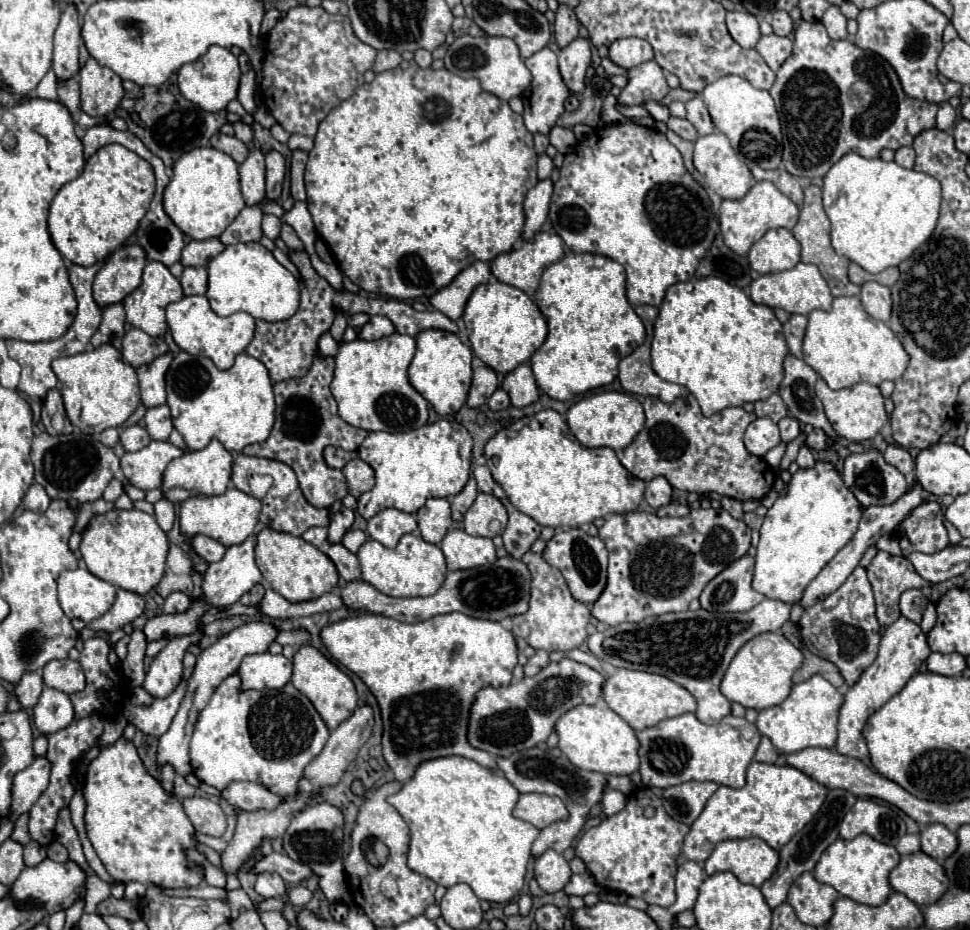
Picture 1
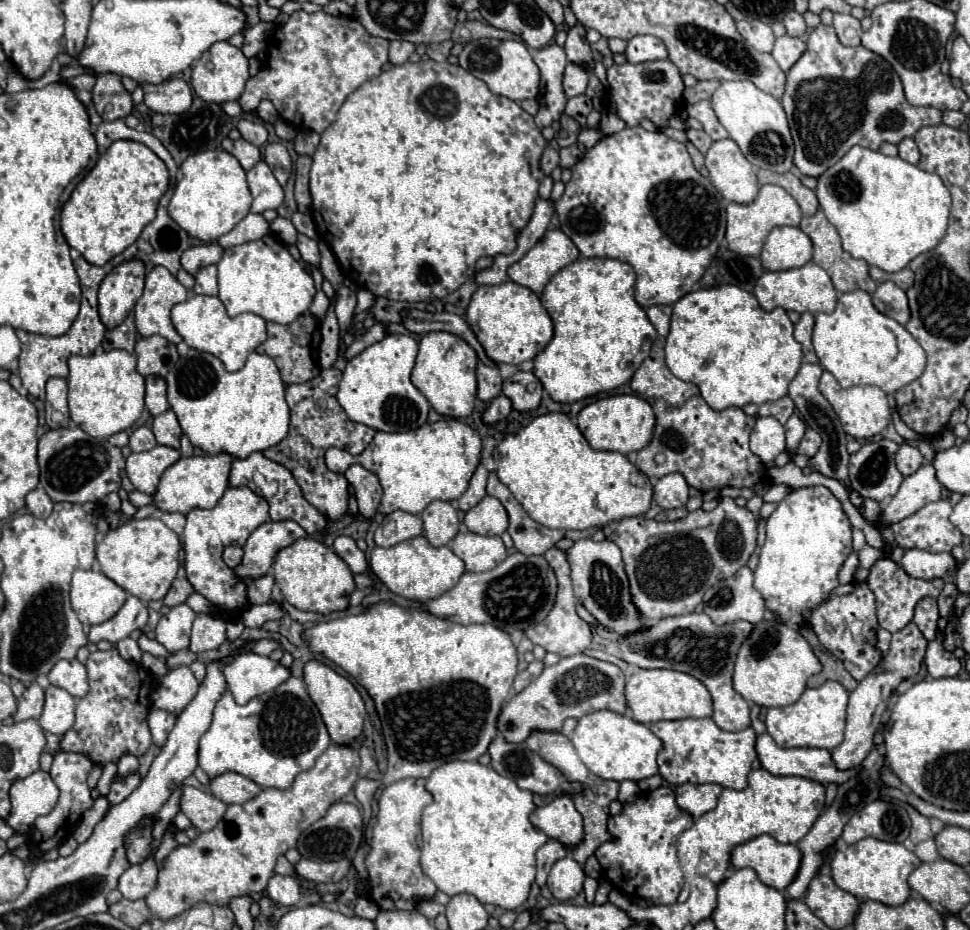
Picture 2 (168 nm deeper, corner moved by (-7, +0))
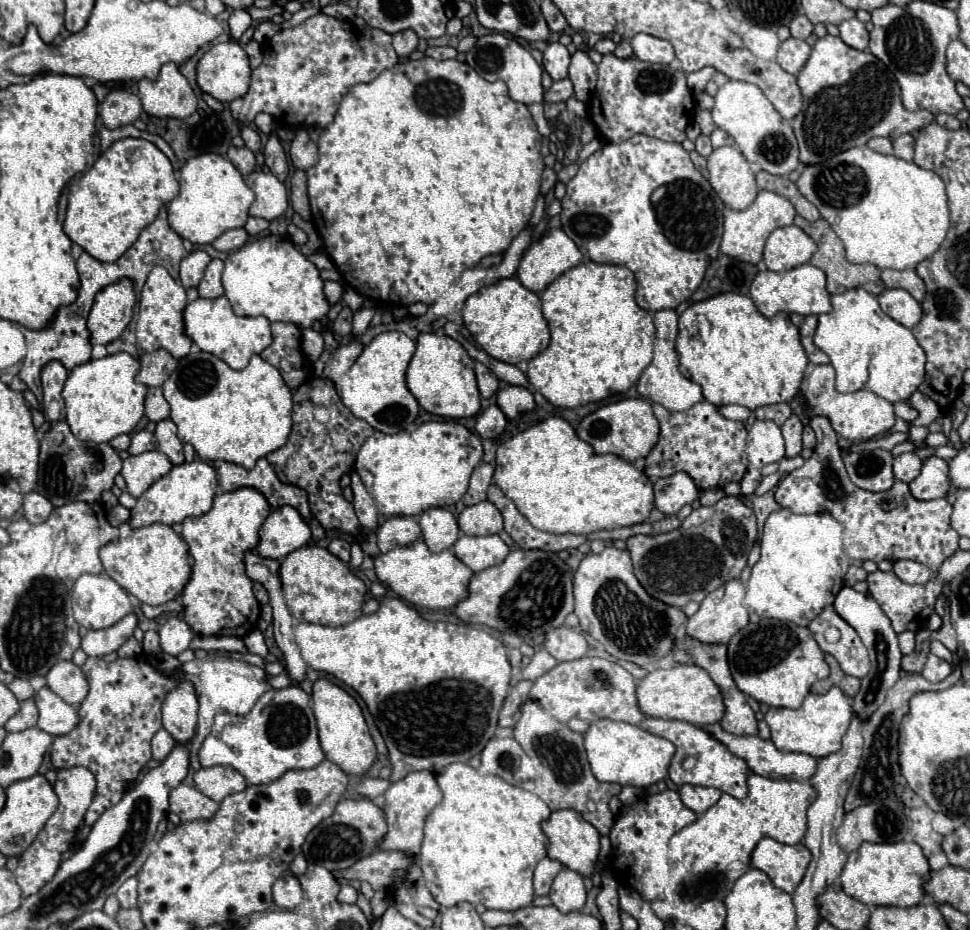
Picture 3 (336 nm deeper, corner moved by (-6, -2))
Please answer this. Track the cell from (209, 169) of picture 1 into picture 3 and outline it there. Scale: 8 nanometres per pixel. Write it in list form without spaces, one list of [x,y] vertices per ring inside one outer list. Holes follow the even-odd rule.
[[[203,153],[189,159],[181,169],[179,195],[167,205],[169,225],[193,245],[207,245],[225,231],[243,227],[253,201],[255,193],[245,185],[243,175],[227,157],[217,153]]]

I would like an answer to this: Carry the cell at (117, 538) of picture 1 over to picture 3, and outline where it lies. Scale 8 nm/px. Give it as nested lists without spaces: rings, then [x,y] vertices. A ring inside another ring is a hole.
[[[161,523],[133,529],[129,537],[103,545],[101,563],[103,571],[113,581],[117,581],[127,593],[135,595],[141,603],[147,605],[163,605],[175,599],[177,593],[185,587],[191,573],[185,541],[169,525]]]

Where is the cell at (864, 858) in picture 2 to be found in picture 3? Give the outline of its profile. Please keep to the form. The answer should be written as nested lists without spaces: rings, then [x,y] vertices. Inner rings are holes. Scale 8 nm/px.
[[[863,843],[841,871],[841,889],[865,905],[913,907],[923,899],[923,883],[929,877],[929,863],[917,843]]]

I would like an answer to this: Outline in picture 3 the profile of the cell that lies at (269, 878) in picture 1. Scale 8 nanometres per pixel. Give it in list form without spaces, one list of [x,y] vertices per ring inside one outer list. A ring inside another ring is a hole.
[[[283,875],[273,885],[273,901],[281,909],[295,909],[303,899],[299,881],[293,875]]]

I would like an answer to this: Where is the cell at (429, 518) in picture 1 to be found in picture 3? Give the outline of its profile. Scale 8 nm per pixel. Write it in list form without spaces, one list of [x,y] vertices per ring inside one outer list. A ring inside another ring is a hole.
[[[431,507],[421,513],[419,525],[427,547],[435,553],[453,547],[459,537],[457,519],[443,507]]]

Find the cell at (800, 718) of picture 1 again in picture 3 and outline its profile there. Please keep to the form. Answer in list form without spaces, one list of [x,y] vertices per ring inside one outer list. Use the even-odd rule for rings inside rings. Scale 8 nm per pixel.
[[[831,687],[825,695],[809,693],[799,709],[775,709],[771,707],[765,713],[765,723],[771,727],[771,741],[779,751],[797,751],[811,757],[825,757],[839,751],[841,737],[845,735],[851,723],[851,705],[847,695],[839,687]]]

